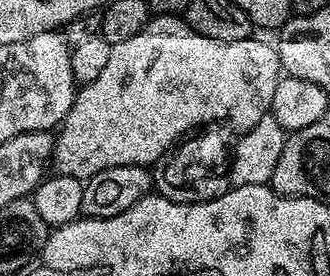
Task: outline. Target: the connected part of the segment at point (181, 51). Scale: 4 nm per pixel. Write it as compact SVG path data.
M152 16L137 35L125 39L125 43L112 45L101 76L76 92L69 115L65 115L54 134L55 150L51 156L54 172L89 179L97 175L97 171L105 171L105 167L151 167L172 145L200 127L212 123L226 123L238 131L257 127L257 123L268 116L273 91L277 91L281 76L278 48L272 42L270 45L267 41L258 41L257 37L252 35L233 43L221 43L209 39L209 35L195 33L182 16Z

